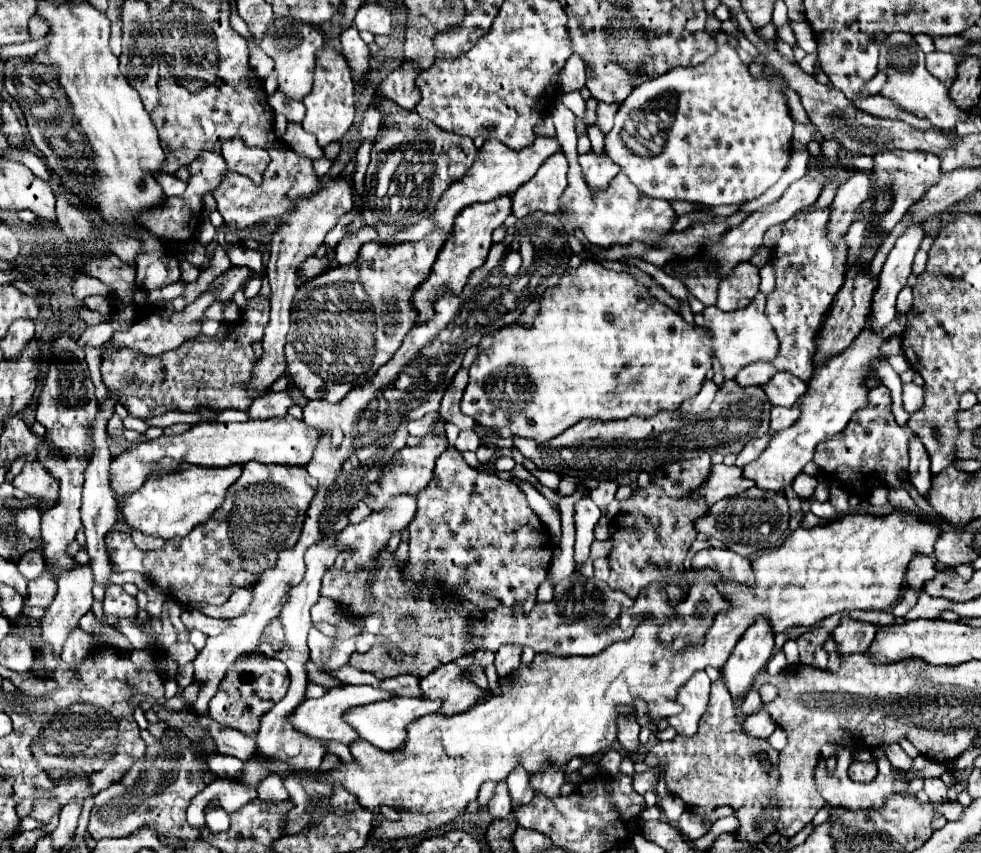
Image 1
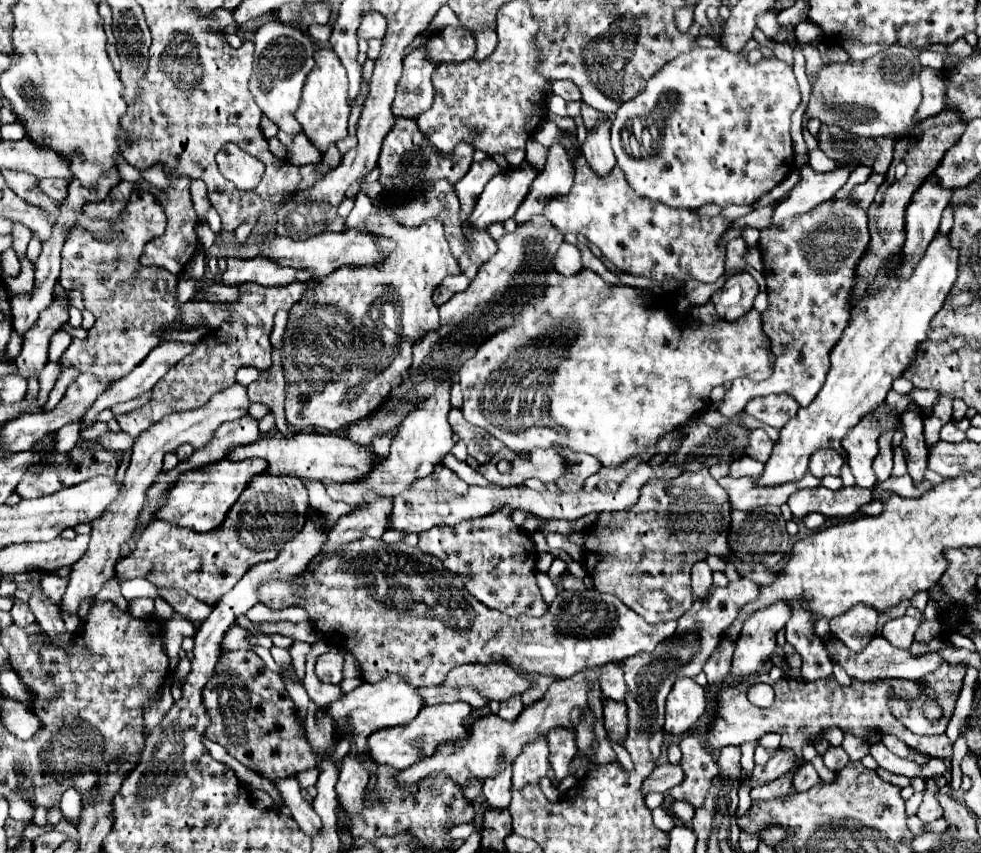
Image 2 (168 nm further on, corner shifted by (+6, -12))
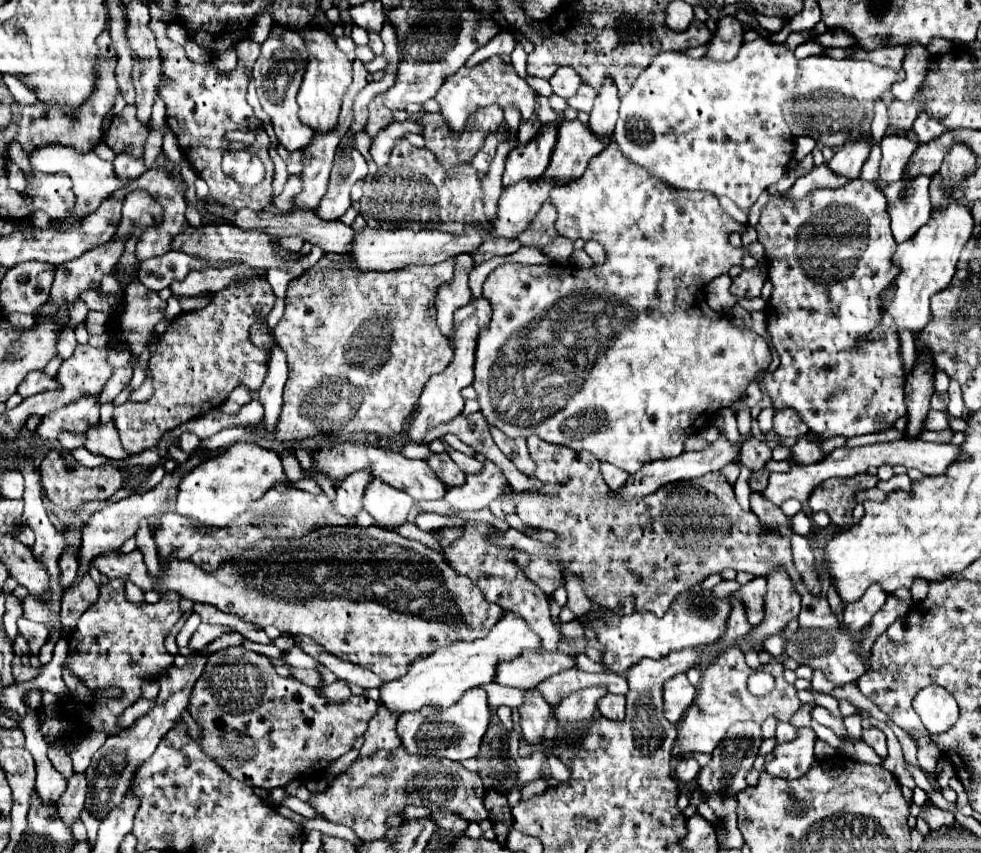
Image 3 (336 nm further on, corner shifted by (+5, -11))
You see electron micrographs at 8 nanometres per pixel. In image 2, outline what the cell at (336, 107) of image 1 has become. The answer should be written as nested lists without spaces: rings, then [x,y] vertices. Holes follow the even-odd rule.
[[[316,51],[314,55],[314,69],[310,71],[306,85],[302,89],[302,101],[296,111],[296,119],[302,125],[304,135],[310,139],[310,143],[320,151],[326,153],[326,149],[344,139],[348,135],[346,123],[350,117],[350,103],[348,103],[348,77],[338,61],[338,55],[334,51]]]

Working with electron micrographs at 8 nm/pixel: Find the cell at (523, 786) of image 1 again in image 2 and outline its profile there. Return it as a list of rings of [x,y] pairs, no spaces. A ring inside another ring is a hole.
[[[546,737],[542,741],[534,741],[522,749],[512,765],[514,777],[512,777],[512,789],[522,789],[528,783],[538,783],[540,777],[546,777],[548,773],[548,763],[546,763]]]

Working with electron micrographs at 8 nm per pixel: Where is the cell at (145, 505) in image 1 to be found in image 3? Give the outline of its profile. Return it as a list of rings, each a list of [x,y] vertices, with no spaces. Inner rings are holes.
[[[235,442],[223,454],[209,458],[207,462],[187,472],[179,486],[177,512],[195,522],[223,528],[231,520],[235,520],[251,502],[259,500],[277,482],[285,480],[287,476],[283,472],[281,456],[277,452],[251,442]]]

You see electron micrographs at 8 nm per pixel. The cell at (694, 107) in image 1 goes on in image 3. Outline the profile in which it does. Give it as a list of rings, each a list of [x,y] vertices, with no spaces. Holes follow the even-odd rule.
[[[769,38],[743,44],[739,56],[723,64],[689,58],[683,52],[661,52],[621,98],[615,142],[629,160],[635,160],[665,184],[727,196],[747,214],[757,198],[785,174],[793,156],[793,134],[783,118],[781,104],[797,98],[795,76],[797,58],[793,52],[785,44],[771,44]]]

